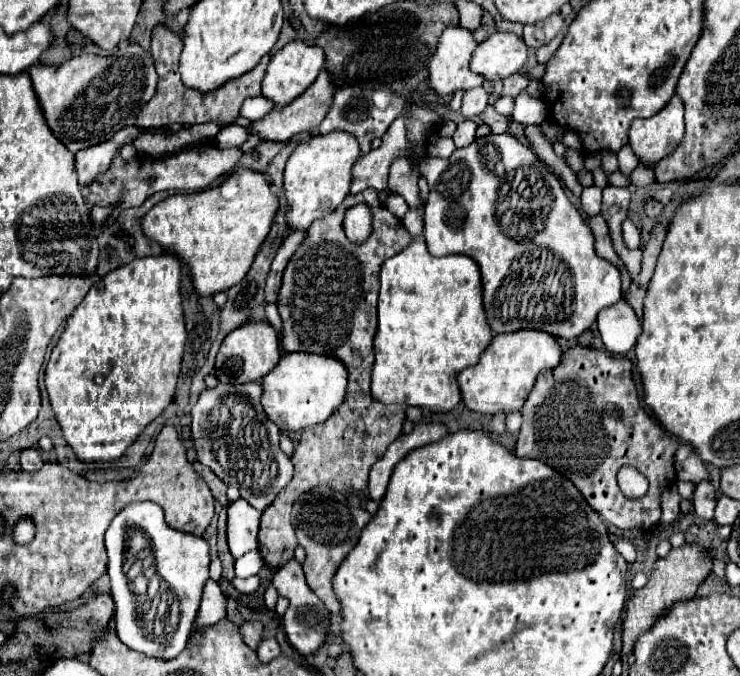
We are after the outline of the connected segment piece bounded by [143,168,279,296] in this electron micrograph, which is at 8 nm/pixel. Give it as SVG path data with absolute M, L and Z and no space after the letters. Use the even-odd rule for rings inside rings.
M239 168L239 170L235 170L235 174L237 174L239 192L231 200L223 198L219 188L211 188L211 190L195 192L195 194L175 194L171 198L155 204L143 218L143 232L151 240L159 242L165 250L171 250L173 254L183 256L183 260L191 266L193 284L201 296L213 296L217 292L229 290L231 286L239 284L247 276L263 240L267 238L267 234L271 230L275 214L279 210L279 200L271 192L271 184L263 172Z

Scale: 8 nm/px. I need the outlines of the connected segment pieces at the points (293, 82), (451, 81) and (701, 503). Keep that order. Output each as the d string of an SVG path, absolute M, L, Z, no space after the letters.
M293 40L285 44L269 62L265 80L263 80L263 96L273 100L277 106L285 106L291 100L295 100L299 94L303 94L317 78L319 70L325 66L325 56L319 46L307 44L303 40Z
M449 26L443 34L441 34L441 40L439 40L439 46L429 62L429 84L431 88L441 94L441 96L449 96L453 94L455 90L469 90L469 88L475 88L475 86L481 86L483 84L483 76L471 72L469 68L469 62L471 62L471 56L477 48L477 40L473 36L473 30L467 30L463 26Z
M707 480L699 482L695 488L695 494L693 494L693 510L701 522L713 520L715 500L717 500L717 490L713 488L713 484Z

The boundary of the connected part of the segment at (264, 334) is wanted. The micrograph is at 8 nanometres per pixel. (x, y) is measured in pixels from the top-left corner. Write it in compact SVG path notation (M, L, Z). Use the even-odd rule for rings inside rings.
M247 322L233 332L229 332L219 348L215 372L219 382L229 384L245 384L245 382L263 382L263 376L275 368L281 360L279 334L267 322Z

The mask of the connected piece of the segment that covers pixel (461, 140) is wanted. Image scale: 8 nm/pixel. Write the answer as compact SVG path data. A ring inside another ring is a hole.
M465 120L461 124L457 124L457 130L453 134L453 142L457 148L463 148L467 144L471 144L475 140L475 130L477 130L477 124L473 120Z

